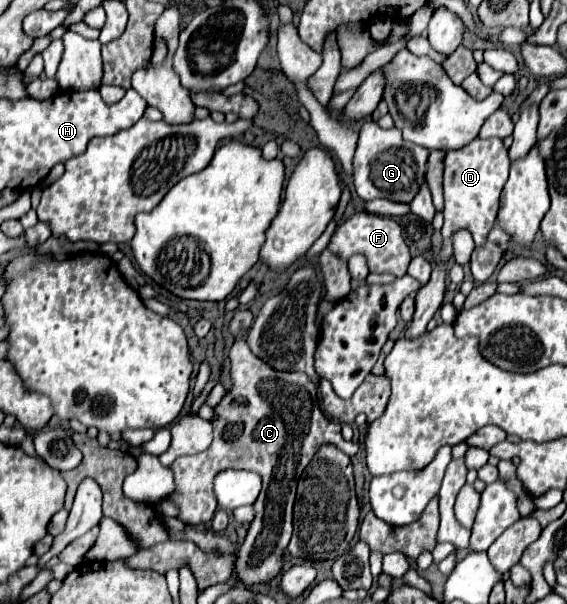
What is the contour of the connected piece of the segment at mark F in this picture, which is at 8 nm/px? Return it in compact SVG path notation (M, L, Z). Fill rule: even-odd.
M356 212L352 218L344 220L336 228L328 248L332 248L332 252L336 252L336 256L344 256L346 260L352 254L364 254L368 258L370 272L390 272L394 276L404 276L406 268L410 264L410 252L402 238L402 228L398 226L398 222L394 218L372 216L366 212Z

